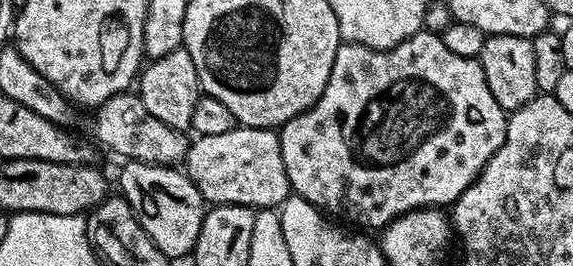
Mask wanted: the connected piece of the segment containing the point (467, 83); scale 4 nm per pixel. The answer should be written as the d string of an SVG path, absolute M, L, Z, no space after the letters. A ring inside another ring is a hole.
M421 31L415 33L410 39L406 39L401 45L395 45L392 49L367 49L365 45L341 43L338 47L338 55L334 55L334 67L330 67L330 79L326 79L326 91L322 91L319 99L306 111L302 111L302 115L281 125L278 132L282 147L282 163L286 167L291 192L295 196L306 199L317 209L333 218L349 217L356 224L353 226L361 230L380 231L393 217L409 209L451 206L464 194L466 187L476 182L480 172L486 167L486 163L490 163L494 151L502 147L507 130L506 111L498 103L498 99L490 95L490 87L486 87L486 75L482 75L479 60L474 57L454 55L454 51L447 49L446 43L442 43L439 35Z

